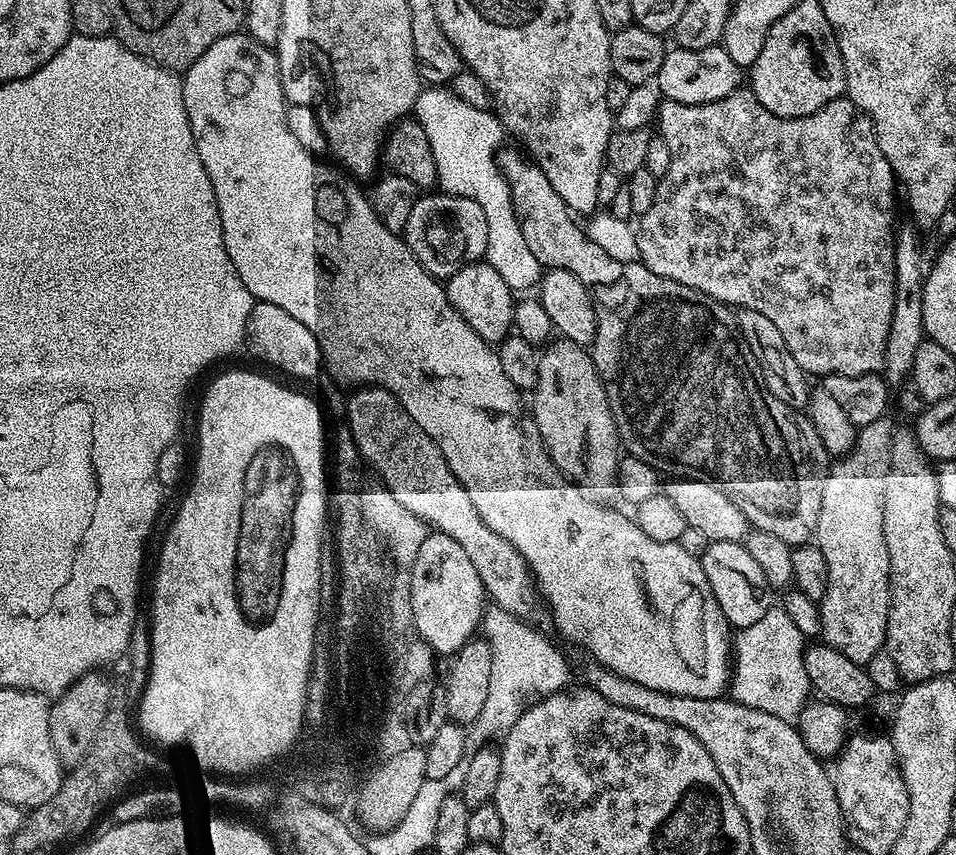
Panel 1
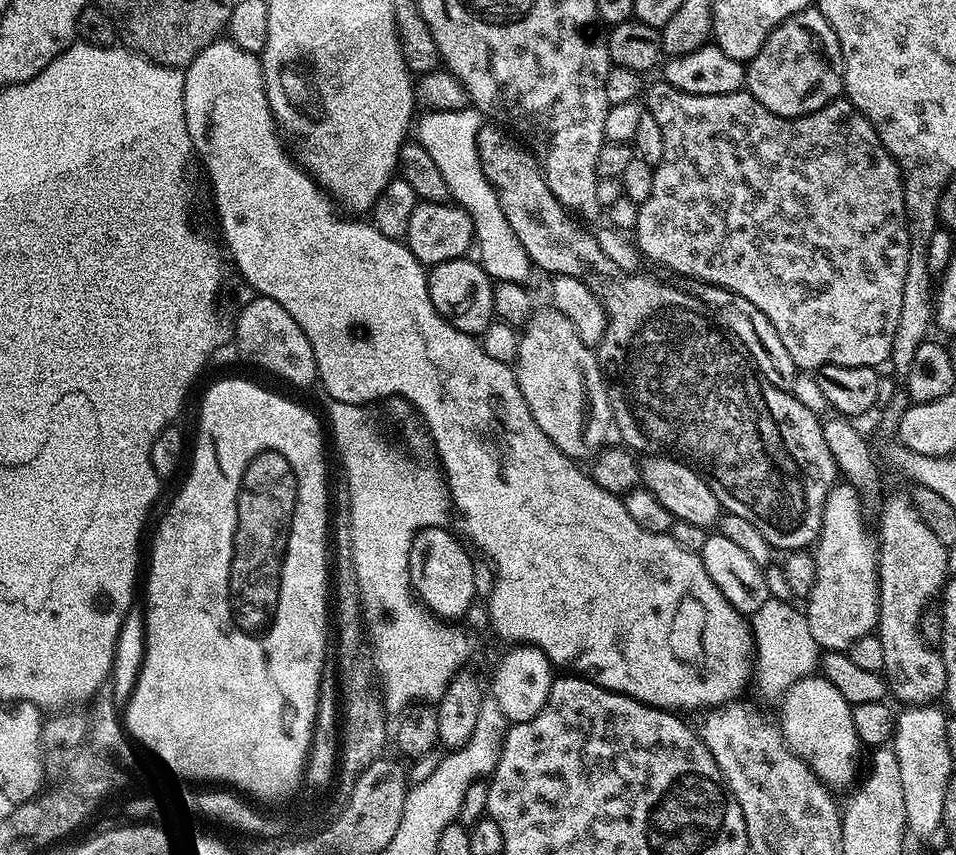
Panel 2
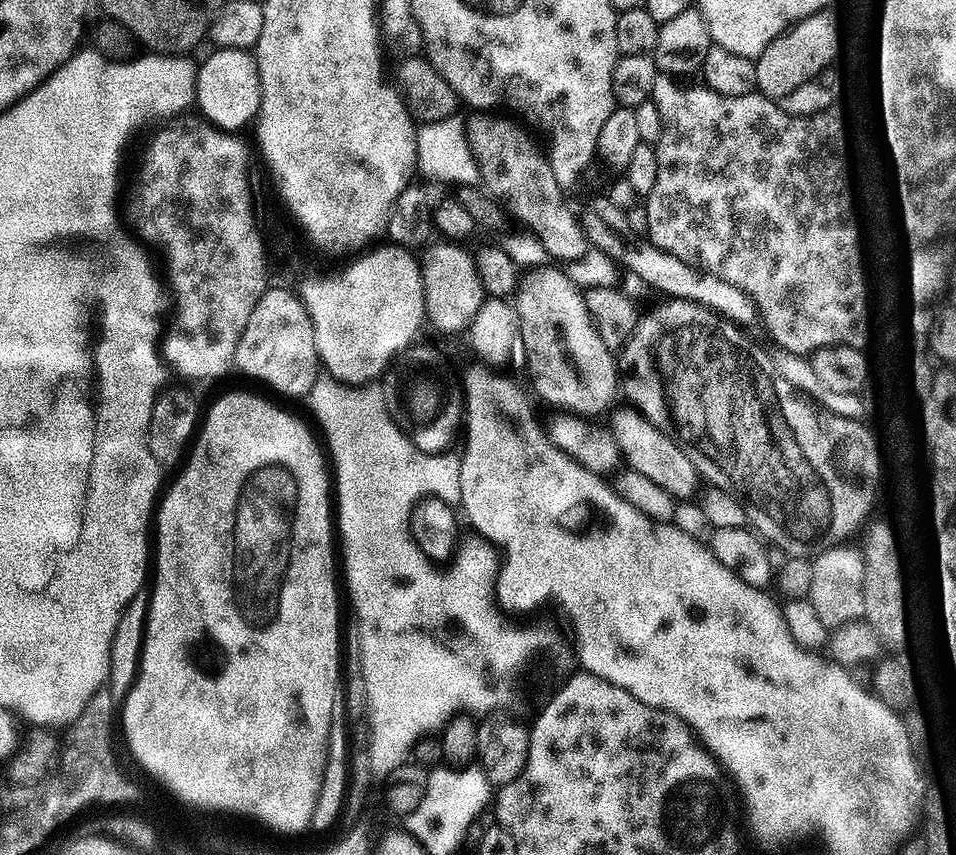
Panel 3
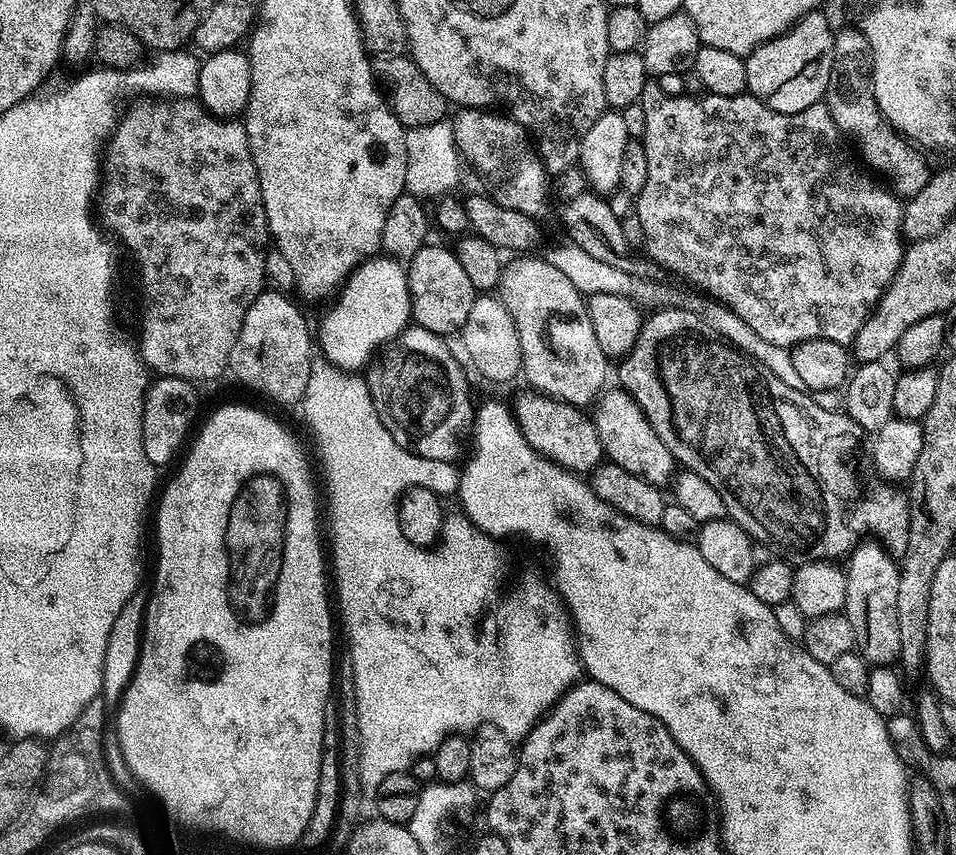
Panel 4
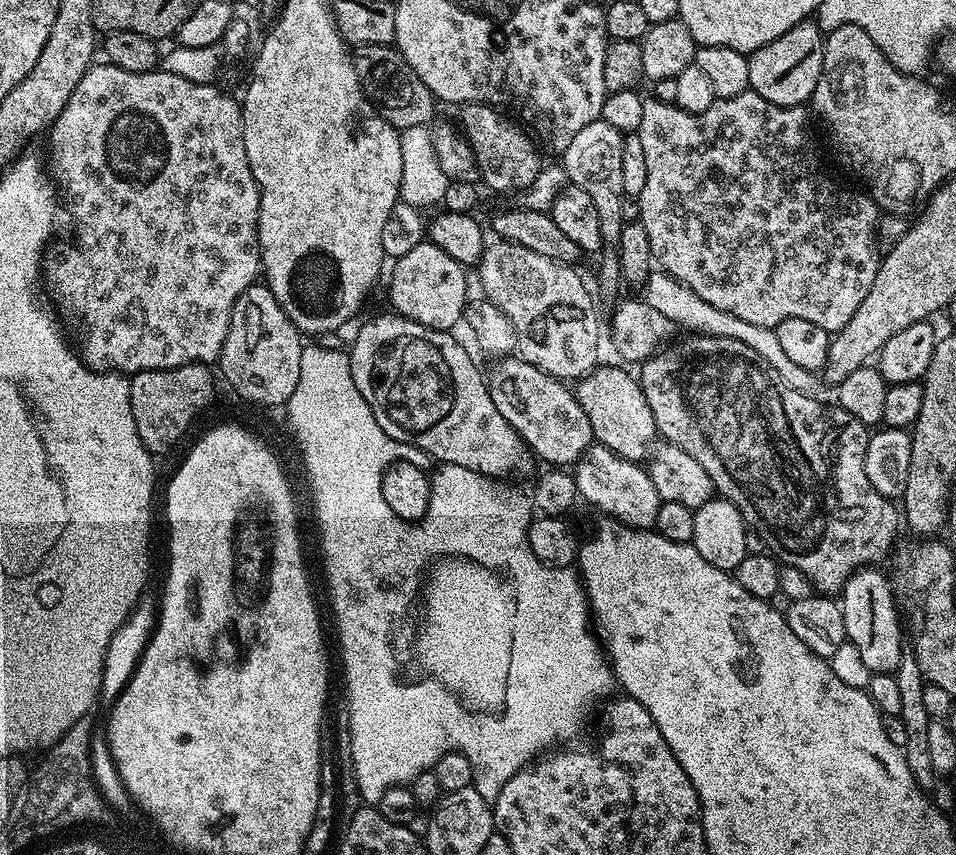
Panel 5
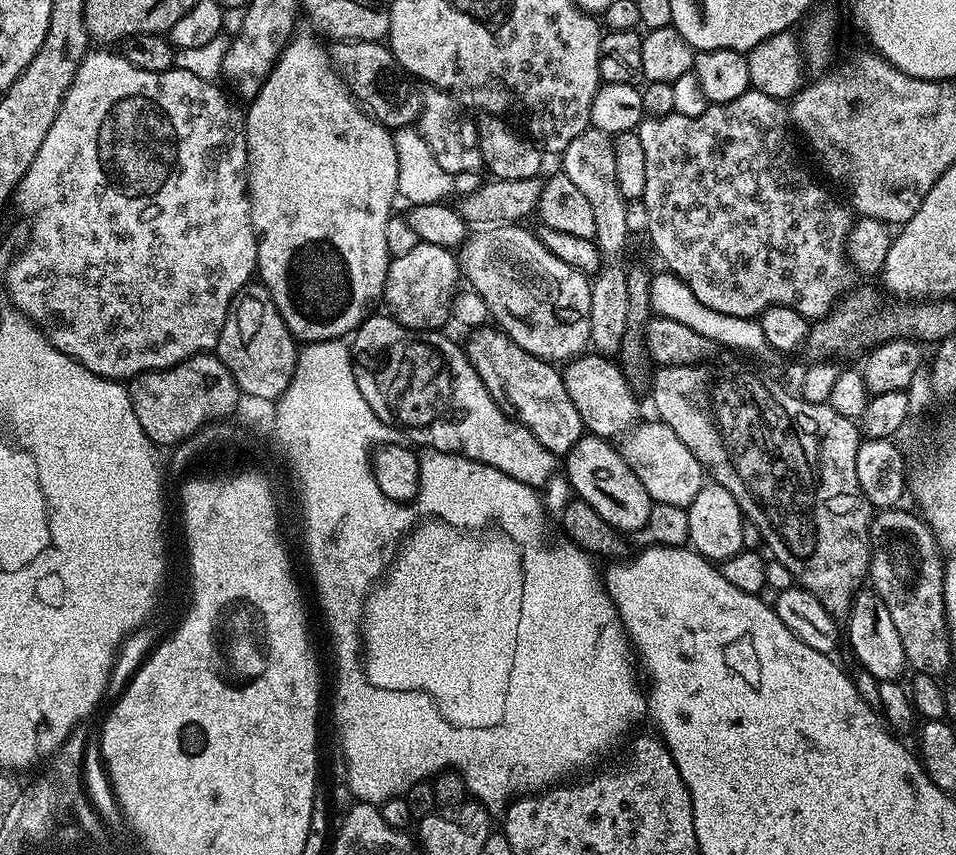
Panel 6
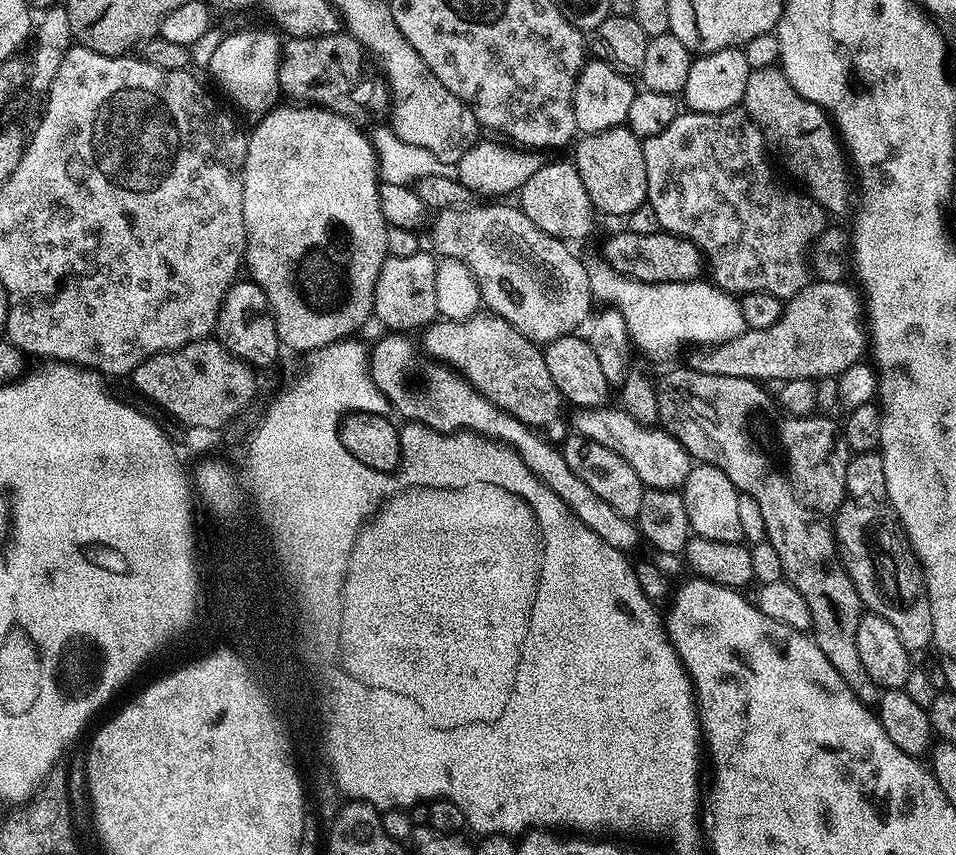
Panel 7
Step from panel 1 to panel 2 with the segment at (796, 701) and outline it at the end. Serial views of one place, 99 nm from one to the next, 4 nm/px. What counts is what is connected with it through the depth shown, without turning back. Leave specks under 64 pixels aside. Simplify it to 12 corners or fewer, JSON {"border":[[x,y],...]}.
{"border":[[769,596],[750,618],[754,680],[783,697],[822,649],[807,615]]}

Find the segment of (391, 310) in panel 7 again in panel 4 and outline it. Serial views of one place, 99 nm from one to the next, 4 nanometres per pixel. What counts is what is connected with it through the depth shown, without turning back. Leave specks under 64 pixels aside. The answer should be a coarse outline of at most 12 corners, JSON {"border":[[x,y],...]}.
{"border":[[455,251],[407,261],[415,327],[459,333],[478,290]]}

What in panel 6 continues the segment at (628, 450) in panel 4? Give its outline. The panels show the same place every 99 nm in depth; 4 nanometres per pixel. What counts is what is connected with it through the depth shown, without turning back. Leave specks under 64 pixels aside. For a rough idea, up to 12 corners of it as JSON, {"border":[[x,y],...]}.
{"border":[[581,354],[562,368],[593,436],[637,423],[637,393],[615,359]]}

